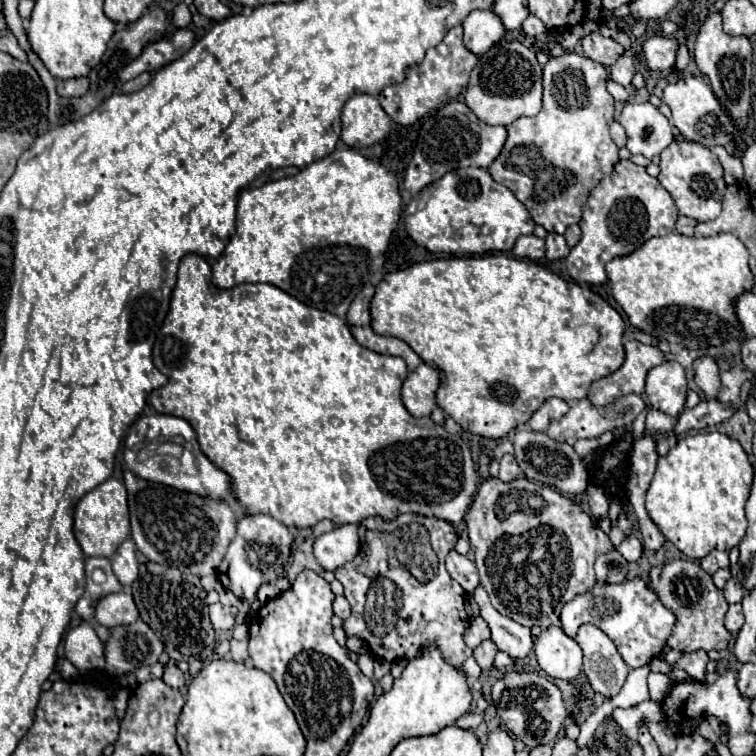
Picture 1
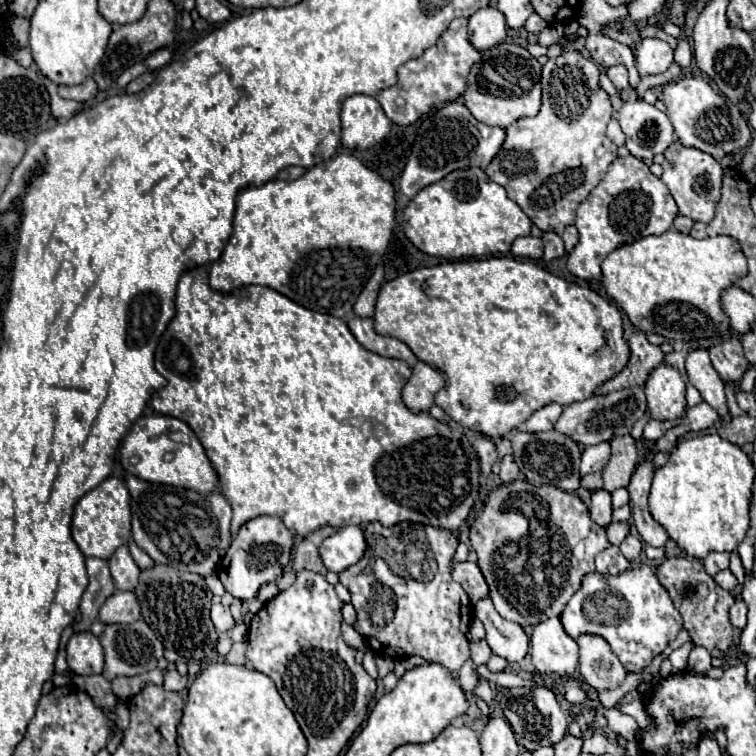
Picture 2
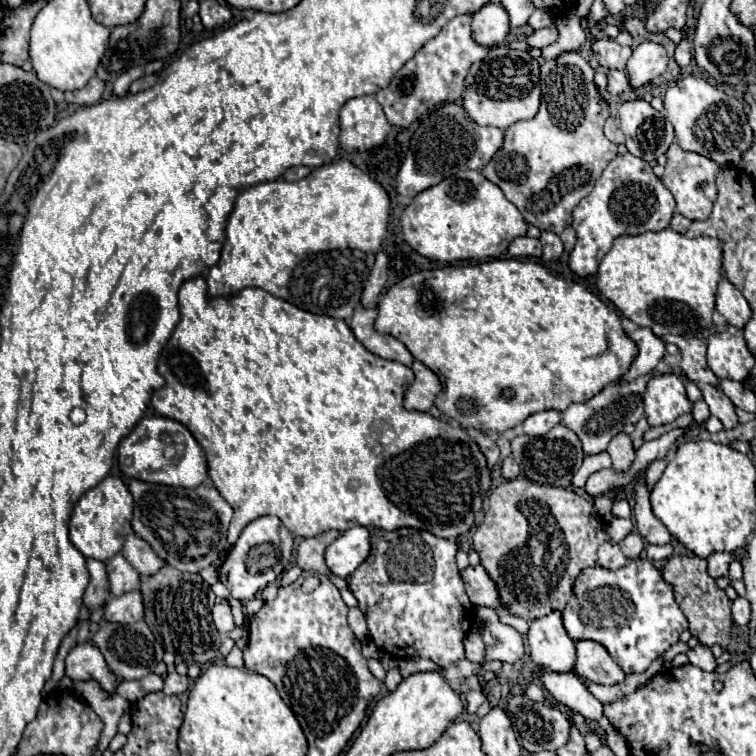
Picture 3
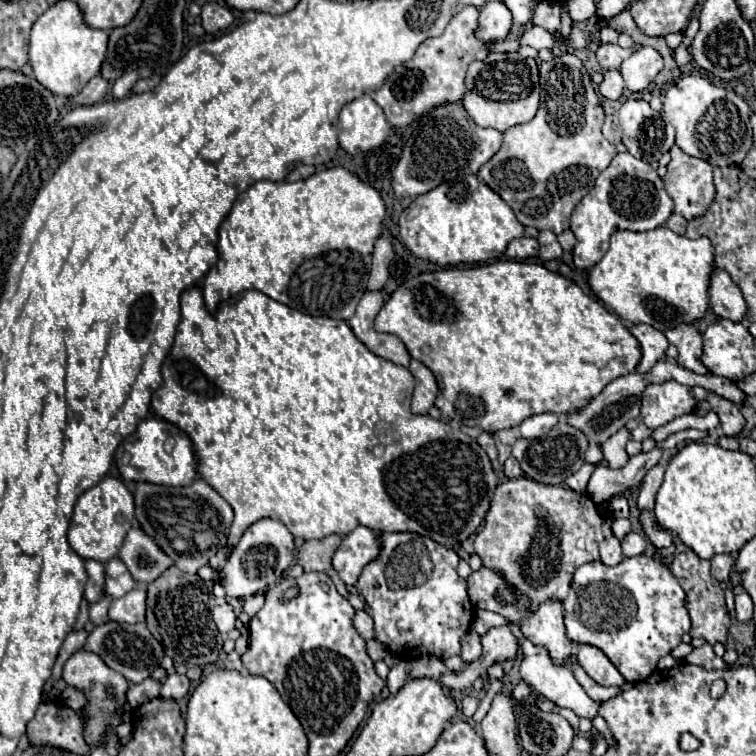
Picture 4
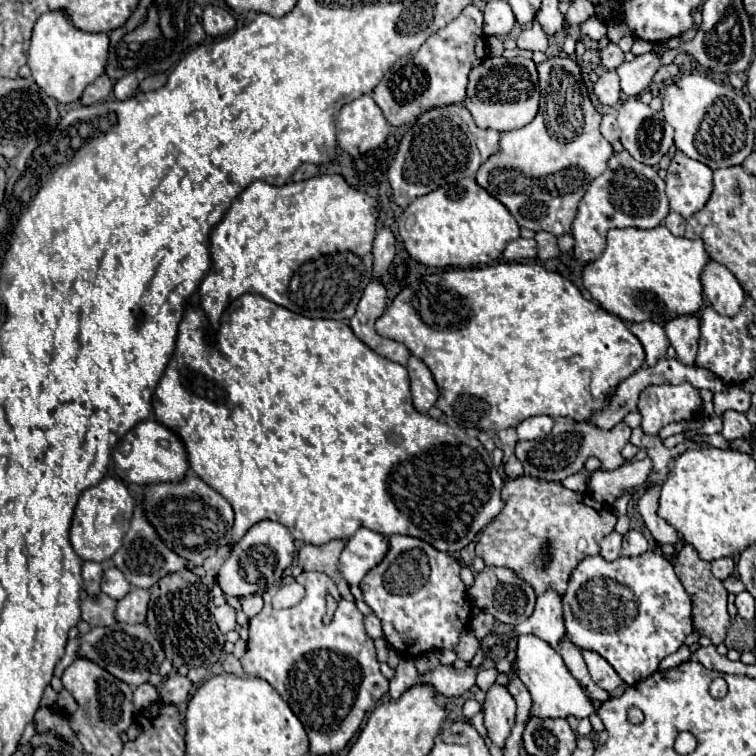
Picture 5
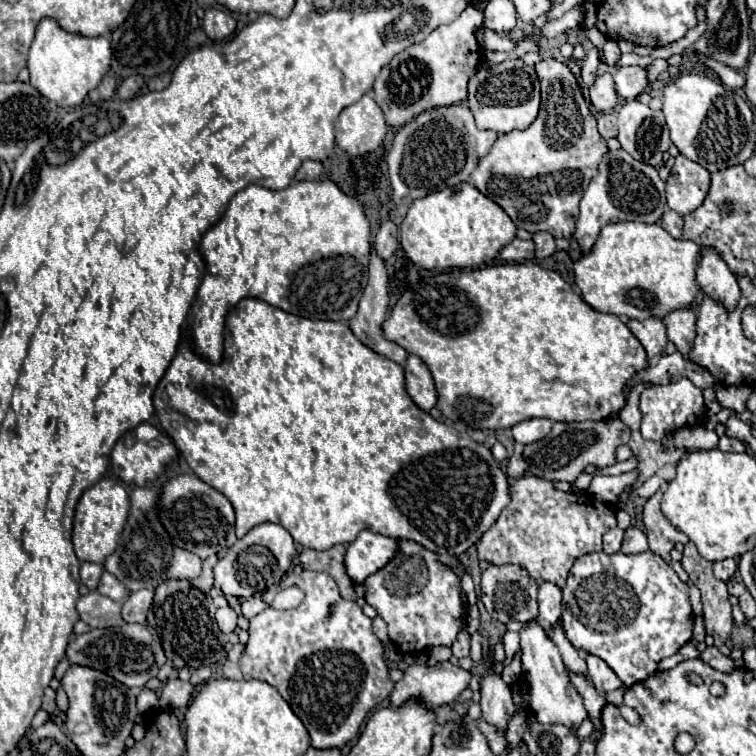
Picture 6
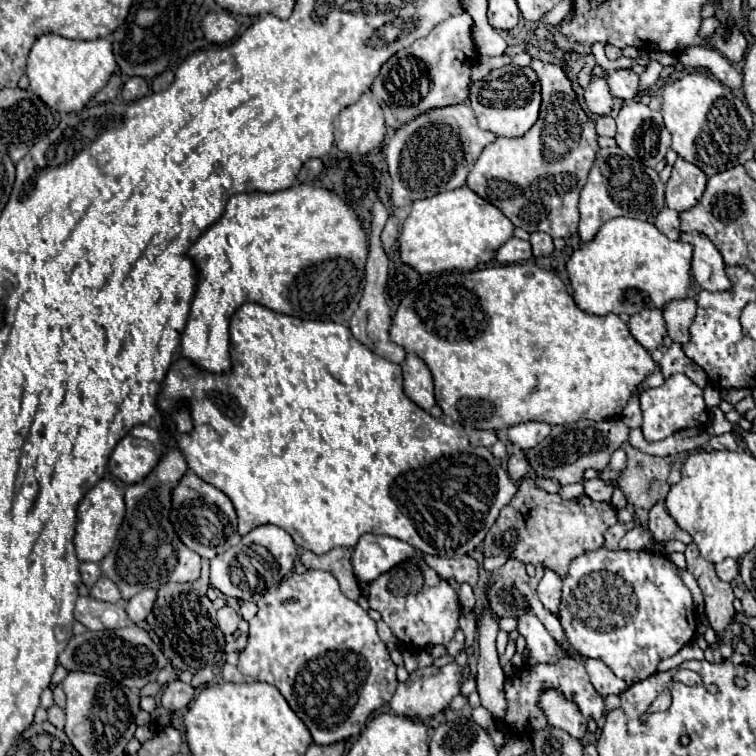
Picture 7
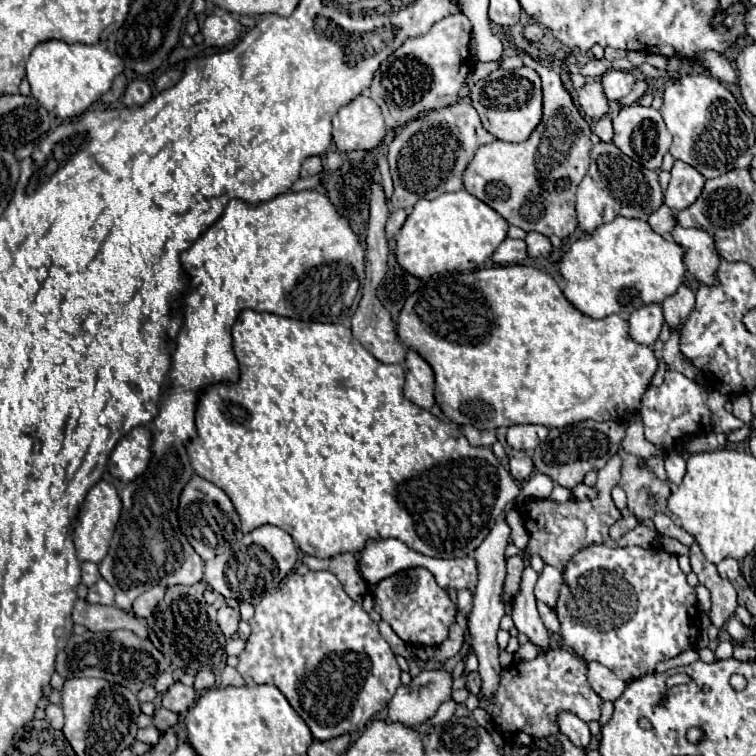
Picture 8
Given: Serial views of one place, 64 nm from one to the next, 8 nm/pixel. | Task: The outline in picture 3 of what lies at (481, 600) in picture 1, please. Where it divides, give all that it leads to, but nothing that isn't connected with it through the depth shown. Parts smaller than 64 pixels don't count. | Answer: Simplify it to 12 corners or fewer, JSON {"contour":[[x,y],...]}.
{"contour":[[478,608],[490,660],[518,662],[524,656],[520,632],[498,622],[492,608]]}

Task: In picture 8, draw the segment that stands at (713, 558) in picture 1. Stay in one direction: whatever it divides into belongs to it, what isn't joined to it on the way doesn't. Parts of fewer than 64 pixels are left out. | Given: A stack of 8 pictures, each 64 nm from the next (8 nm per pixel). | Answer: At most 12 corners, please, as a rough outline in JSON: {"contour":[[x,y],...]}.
{"contour":[[732,558],[718,564],[722,578],[736,580],[740,576],[740,564]]}

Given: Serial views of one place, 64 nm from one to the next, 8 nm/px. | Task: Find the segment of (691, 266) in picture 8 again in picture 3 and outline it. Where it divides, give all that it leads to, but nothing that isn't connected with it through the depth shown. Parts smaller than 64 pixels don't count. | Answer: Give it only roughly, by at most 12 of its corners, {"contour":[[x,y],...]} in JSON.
{"contour":[[724,276],[716,290],[716,310],[728,324],[744,328],[750,306]]}

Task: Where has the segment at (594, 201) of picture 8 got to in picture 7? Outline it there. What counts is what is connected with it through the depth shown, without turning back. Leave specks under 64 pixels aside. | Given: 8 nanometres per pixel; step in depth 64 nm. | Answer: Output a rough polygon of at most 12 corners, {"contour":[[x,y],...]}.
{"contour":[[600,148],[580,192],[584,242],[616,216],[652,222],[656,170]]}

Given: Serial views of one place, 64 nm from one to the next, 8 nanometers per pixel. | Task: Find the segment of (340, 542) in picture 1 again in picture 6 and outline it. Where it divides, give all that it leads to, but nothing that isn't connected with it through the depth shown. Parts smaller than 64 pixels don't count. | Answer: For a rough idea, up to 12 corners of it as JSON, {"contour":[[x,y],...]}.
{"contour":[[364,530],[346,550],[356,584],[384,568],[400,546]]}

